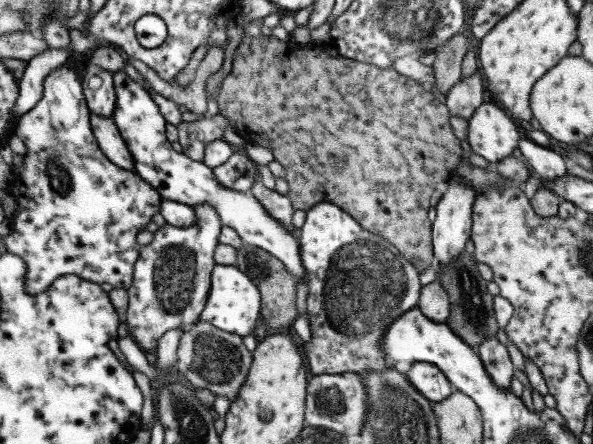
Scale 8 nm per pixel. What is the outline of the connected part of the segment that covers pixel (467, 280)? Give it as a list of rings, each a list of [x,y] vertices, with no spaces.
[[[470,250],[461,251],[447,266],[440,272],[440,286],[447,294],[450,305],[449,316],[445,324],[456,333],[469,348],[477,352],[479,344],[489,335],[495,335],[499,326],[497,325],[494,313],[492,312],[492,296],[486,290],[485,280],[480,278],[480,274],[475,267],[476,261]]]

